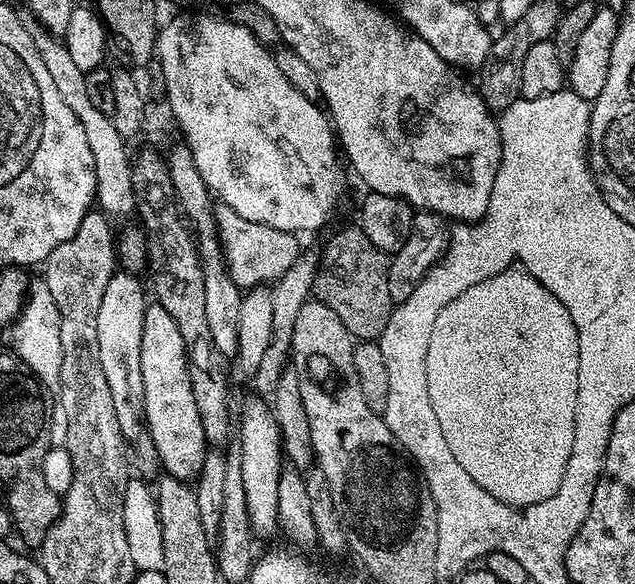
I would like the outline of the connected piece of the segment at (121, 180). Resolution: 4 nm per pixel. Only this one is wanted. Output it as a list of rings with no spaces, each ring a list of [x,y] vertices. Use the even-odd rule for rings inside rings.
[[[49,33],[41,34],[34,35],[34,44],[40,53],[40,61],[44,61],[64,105],[68,105],[68,109],[72,109],[72,113],[76,113],[76,121],[80,121],[80,126],[84,129],[88,149],[92,149],[92,161],[96,169],[97,206],[115,220],[117,220],[116,218],[122,219],[125,215],[133,216],[136,211],[136,200],[132,189],[132,171],[130,169],[132,157],[130,153],[126,153],[127,140],[122,139],[120,133],[116,133],[113,118],[100,113],[100,109],[96,109],[96,105],[92,105],[92,101],[88,97],[85,74],[80,69],[80,65],[76,65],[74,54],[66,48],[65,42],[59,41]]]

